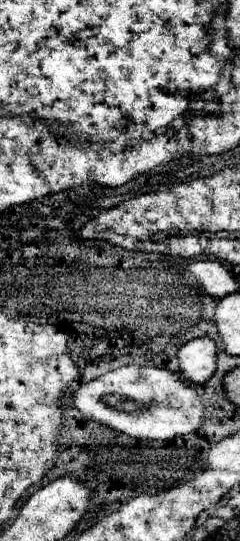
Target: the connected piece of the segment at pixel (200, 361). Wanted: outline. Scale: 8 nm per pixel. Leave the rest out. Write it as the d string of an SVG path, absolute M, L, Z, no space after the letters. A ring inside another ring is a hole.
M208 337L192 339L178 351L180 371L190 383L206 383L216 371L216 343Z

